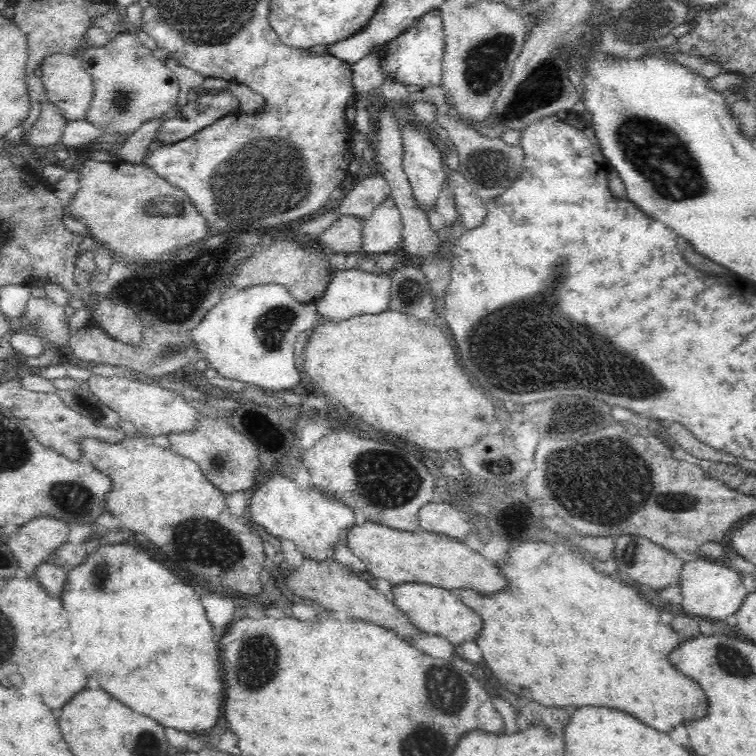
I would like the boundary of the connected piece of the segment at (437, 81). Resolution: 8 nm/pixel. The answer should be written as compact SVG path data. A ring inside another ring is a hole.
M439 9L423 14L404 34L391 40L378 52L381 67L387 76L396 79L403 85L414 85L422 88L441 86L442 61L445 49L444 27Z

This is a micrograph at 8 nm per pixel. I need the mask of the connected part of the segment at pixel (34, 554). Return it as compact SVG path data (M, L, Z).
M36 516L10 534L7 545L27 578L32 578L32 572L43 562L46 563L54 555L56 548L67 541L68 525L66 520Z

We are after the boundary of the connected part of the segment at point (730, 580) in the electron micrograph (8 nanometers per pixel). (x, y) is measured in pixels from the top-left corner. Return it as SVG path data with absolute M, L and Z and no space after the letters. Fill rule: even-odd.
M703 557L683 564L679 586L683 596L681 605L688 615L696 614L696 616L720 621L736 614L747 595L740 582L740 575L736 571L724 566L717 566L715 562Z

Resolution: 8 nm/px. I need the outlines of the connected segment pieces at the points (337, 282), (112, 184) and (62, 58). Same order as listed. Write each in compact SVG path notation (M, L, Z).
M360 269L334 271L324 294L315 301L321 320L338 322L355 316L380 314L391 305L391 277Z
M86 159L80 163L79 189L65 209L68 217L86 225L85 235L92 237L96 243L103 244L112 255L122 262L160 261L164 256L174 252L180 244L192 244L202 240L208 234L206 219L198 213L190 197L158 176L145 162L130 163L120 160L102 162Z
M51 54L41 60L42 82L46 88L46 99L54 104L67 121L85 120L94 99L94 81L82 66L79 54Z

